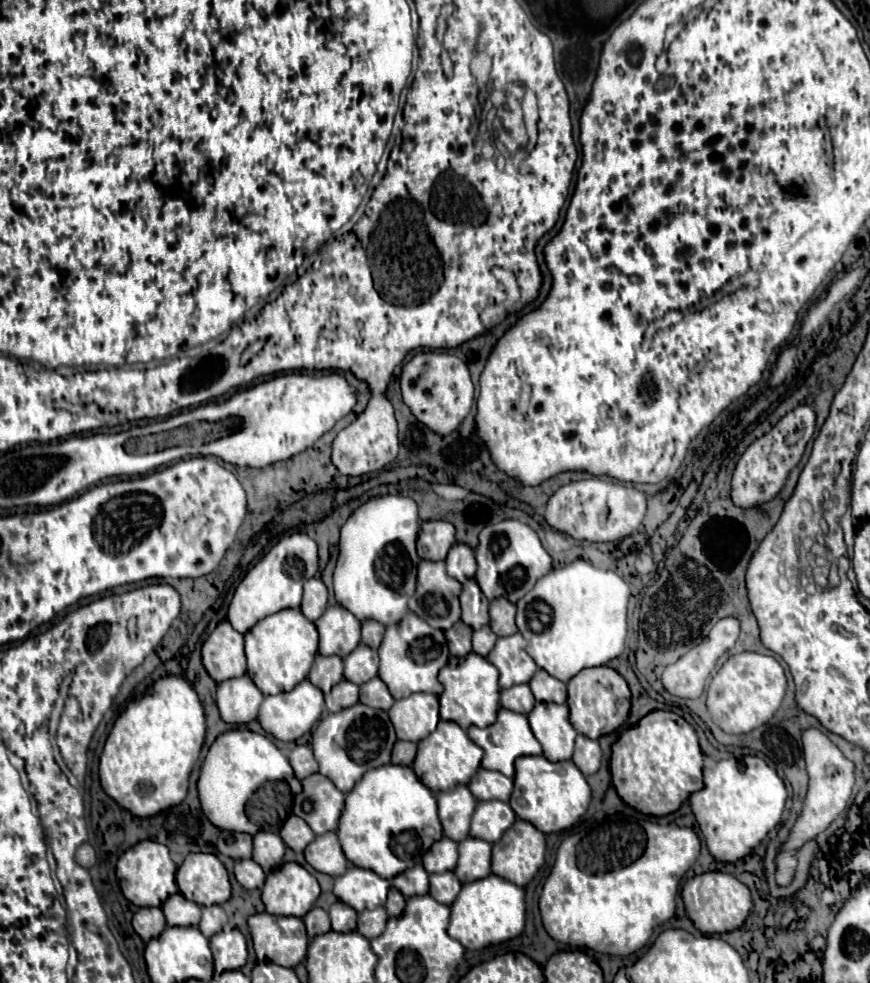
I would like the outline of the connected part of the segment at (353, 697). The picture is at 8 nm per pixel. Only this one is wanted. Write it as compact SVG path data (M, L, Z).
M346 679L336 683L326 697L326 707L332 713L336 713L340 709L346 709L346 707L352 707L356 703L358 703L358 685L350 683Z

